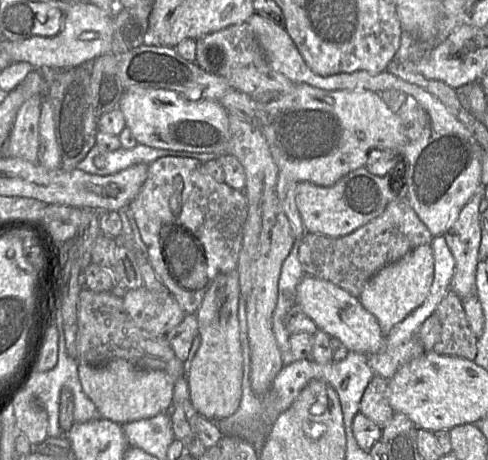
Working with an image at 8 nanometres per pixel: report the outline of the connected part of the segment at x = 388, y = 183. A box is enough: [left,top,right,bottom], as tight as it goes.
[295,160,406,238]

